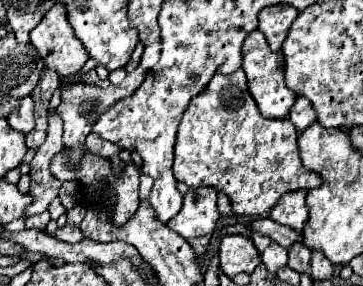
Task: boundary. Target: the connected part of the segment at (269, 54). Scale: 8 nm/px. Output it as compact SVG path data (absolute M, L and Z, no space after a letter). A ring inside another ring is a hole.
M253 31L247 35L245 43L243 43L243 65L245 75L247 75L247 87L249 93L253 95L253 99L257 101L257 107L261 111L263 117L267 119L277 119L277 117L287 117L291 105L295 103L295 93L291 89L285 87L285 65L283 65L283 55L281 53L273 53L267 45L267 39L263 33Z

